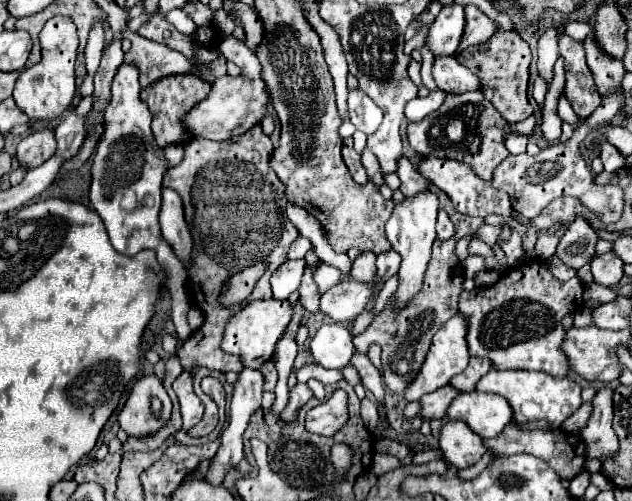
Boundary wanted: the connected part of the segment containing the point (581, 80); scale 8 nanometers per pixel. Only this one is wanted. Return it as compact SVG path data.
M560 33L558 51L564 59L564 71L566 71L566 85L564 85L562 93L570 101L574 113L578 117L586 119L600 105L600 93L598 93L598 89L594 85L594 77L586 65L584 43L574 41L566 33Z

